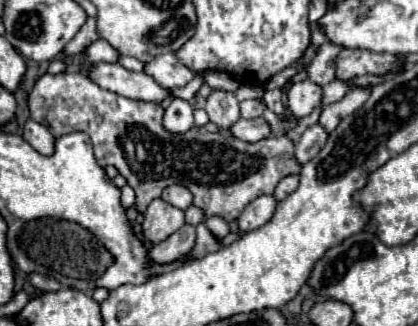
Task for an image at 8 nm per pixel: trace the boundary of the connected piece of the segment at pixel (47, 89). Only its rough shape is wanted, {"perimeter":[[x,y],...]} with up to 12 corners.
{"perimeter":[[46,73],[30,117],[88,133],[138,211],[184,183],[234,221],[300,173],[286,135],[246,143],[214,123],[170,133],[160,103]]}

